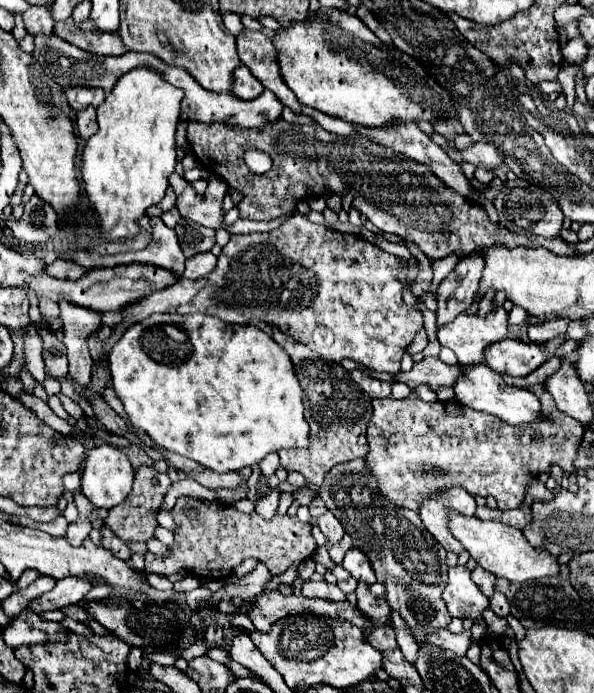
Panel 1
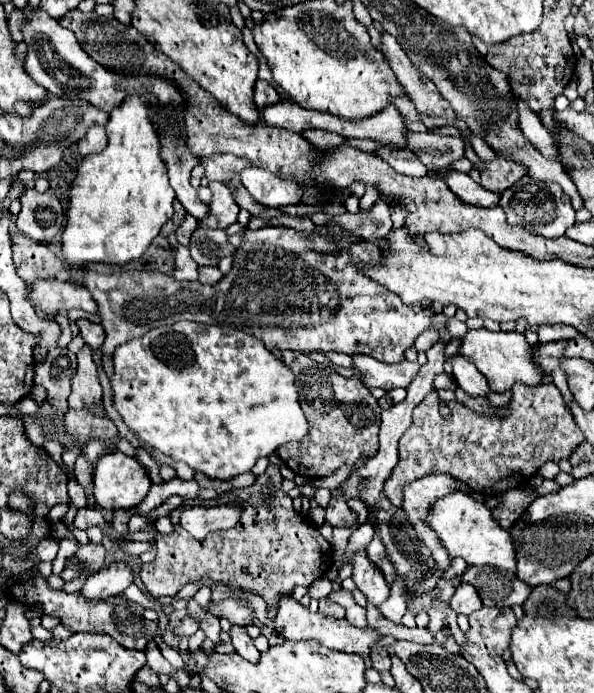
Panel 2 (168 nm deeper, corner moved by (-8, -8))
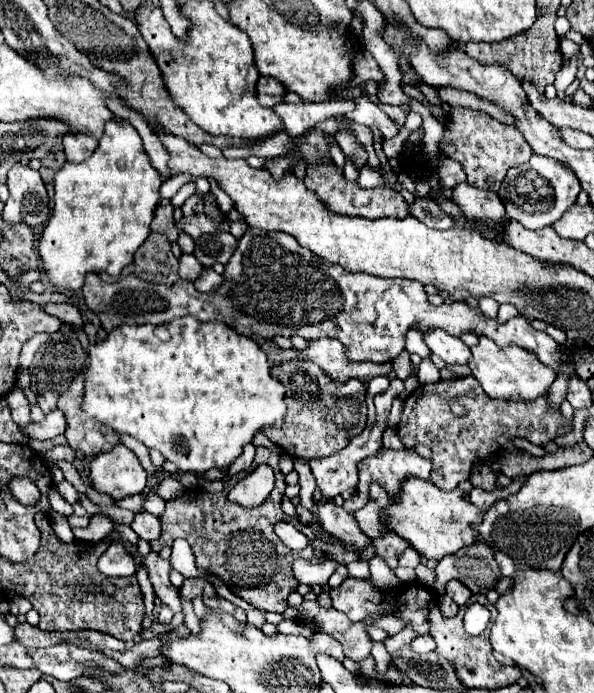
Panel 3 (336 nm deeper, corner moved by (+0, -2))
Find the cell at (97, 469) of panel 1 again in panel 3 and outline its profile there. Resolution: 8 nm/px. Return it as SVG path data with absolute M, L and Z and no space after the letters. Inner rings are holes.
M118 444L110 452L94 456L90 462L90 480L92 486L114 500L124 496L142 494L146 488L146 470L138 462L136 454Z

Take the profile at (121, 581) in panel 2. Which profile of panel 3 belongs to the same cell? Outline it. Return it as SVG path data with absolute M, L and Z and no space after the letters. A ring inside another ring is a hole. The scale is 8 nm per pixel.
M112 542L100 556L98 570L104 576L132 576L136 572L136 562L122 542Z

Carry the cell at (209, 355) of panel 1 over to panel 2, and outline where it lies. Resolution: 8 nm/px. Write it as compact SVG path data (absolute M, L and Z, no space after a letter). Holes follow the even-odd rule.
M184 320L174 326L154 328L142 338L118 346L112 362L114 374L110 384L114 390L114 408L126 426L152 448L186 462L208 478L232 480L250 472L258 458L274 454L288 442L302 442L308 434L308 420L300 408L292 370L284 360L266 350L262 340L246 332Z

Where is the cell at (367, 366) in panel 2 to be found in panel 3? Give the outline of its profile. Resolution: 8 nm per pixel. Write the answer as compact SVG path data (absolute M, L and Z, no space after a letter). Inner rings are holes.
M320 338L312 340L304 350L288 348L282 350L278 348L272 340L264 340L260 346L266 356L270 366L278 366L290 360L308 360L320 366L336 384L344 384L348 378L358 378L360 382L370 382L374 376L388 376L392 372L392 364L374 364L374 362L362 362L354 364L346 360L344 346L338 340L332 338Z

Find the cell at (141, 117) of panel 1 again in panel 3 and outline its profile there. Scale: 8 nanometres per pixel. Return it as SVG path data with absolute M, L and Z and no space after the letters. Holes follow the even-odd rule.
M110 120L106 124L104 136L100 138L98 148L94 154L84 162L66 162L62 170L56 172L54 178L54 208L48 224L42 230L38 242L38 254L42 258L44 274L54 288L78 292L84 286L86 274L98 274L100 270L108 272L110 276L118 276L124 266L132 262L134 252L138 246L148 238L150 222L154 218L156 204L160 200L160 184L162 178L152 168L150 158L142 148L140 136L126 120Z

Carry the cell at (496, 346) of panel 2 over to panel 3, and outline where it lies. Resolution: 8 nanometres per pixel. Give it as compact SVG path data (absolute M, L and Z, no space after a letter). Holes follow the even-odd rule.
M480 336L480 344L472 346L470 350L472 360L468 360L468 368L490 398L512 398L524 402L536 400L538 396L544 396L556 380L556 370L542 364L534 352L528 352L520 346L498 348L494 340Z

